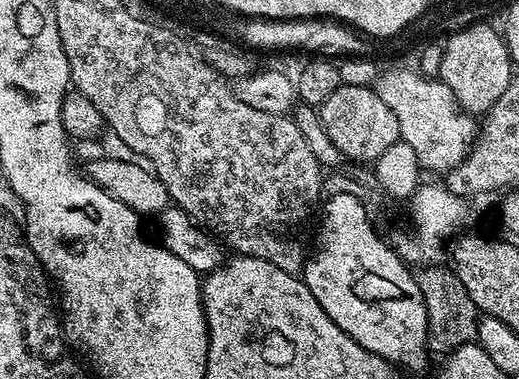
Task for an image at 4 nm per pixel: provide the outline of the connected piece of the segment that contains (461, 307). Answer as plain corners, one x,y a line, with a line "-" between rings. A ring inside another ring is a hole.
421,264
412,269
413,279
423,296
427,308
429,350
432,353
452,353
461,346
470,345
477,336
477,326
481,319
477,305
471,300
470,293
452,269
441,264

